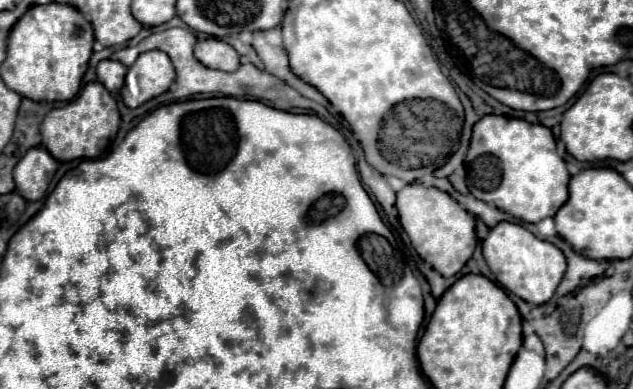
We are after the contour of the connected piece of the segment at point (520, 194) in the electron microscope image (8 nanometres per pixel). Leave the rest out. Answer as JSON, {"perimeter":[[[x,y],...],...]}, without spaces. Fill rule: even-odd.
{"perimeter":[[[483,116],[473,126],[473,136],[469,144],[469,152],[479,152],[477,160],[471,164],[471,172],[467,176],[469,192],[487,204],[495,204],[499,210],[513,214],[515,218],[521,218],[523,222],[537,224],[543,218],[555,216],[557,210],[567,202],[567,184],[569,184],[569,172],[565,168],[563,158],[555,150],[555,138],[549,128],[543,124],[529,124],[519,118],[507,118],[507,116]]]}

